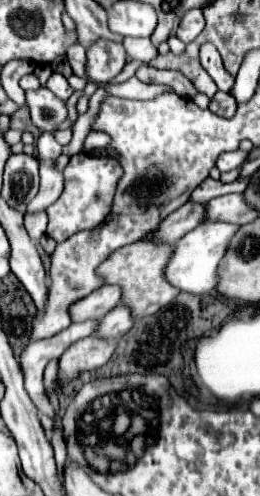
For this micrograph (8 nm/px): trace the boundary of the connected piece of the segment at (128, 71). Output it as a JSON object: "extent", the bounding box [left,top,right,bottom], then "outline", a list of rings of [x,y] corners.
{"extent":[109,61,143,83],"outline":[[[133,61],[133,63],[127,63],[127,65],[123,67],[123,71],[121,71],[121,73],[119,73],[113,81],[109,81],[109,83],[123,83],[123,81],[131,79],[131,77],[135,75],[135,69],[137,69],[139,65],[143,65],[143,61]]]}

